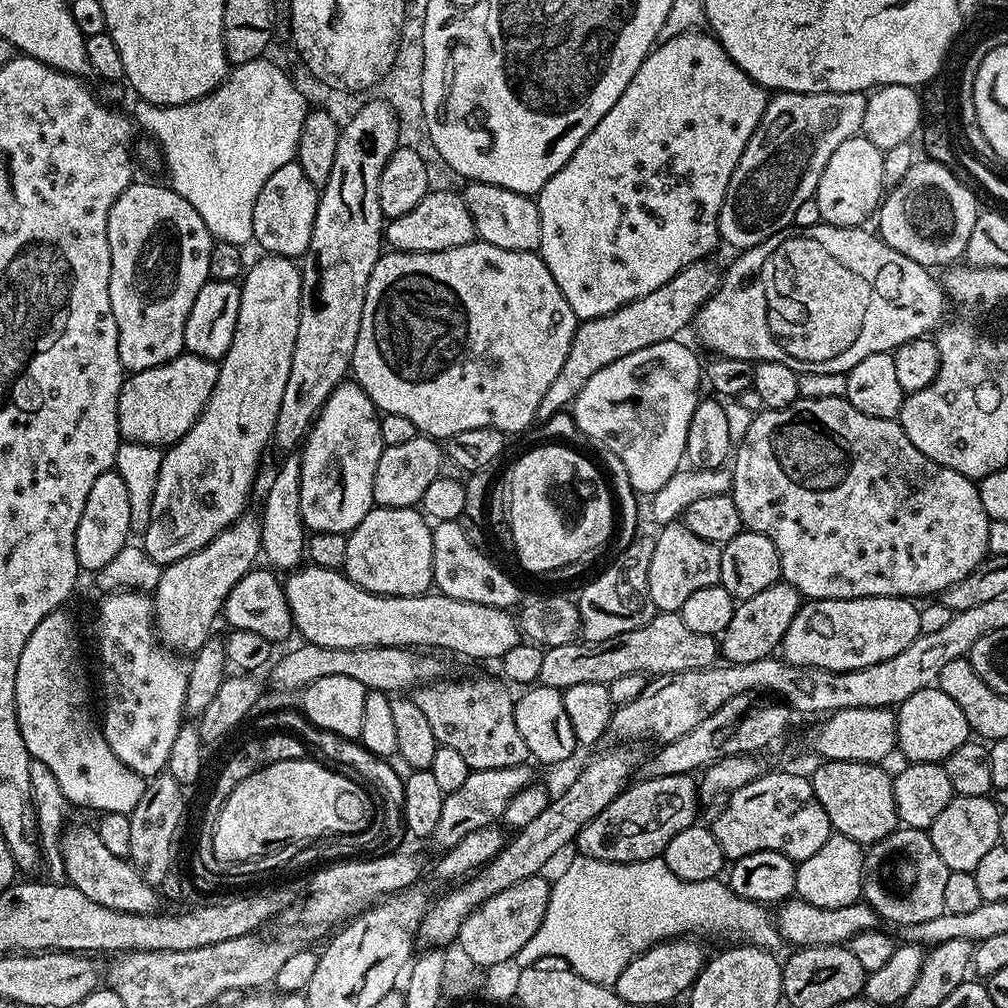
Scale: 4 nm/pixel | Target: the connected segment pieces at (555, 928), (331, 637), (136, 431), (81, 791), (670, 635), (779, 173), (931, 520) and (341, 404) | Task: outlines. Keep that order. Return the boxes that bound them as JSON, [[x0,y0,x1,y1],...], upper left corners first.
[[516,854,782,985],[283,566,522,661],[118,354,218,449],[14,610,145,816],[539,612,718,688],[720,92,868,250],[730,396,992,600],[299,382,385,533]]

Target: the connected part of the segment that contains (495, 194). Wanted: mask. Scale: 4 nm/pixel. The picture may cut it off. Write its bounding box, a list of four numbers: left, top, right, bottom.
[462,180,542,252]

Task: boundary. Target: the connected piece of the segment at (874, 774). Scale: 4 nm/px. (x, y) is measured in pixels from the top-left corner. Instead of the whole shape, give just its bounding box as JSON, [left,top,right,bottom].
[810,760,900,846]

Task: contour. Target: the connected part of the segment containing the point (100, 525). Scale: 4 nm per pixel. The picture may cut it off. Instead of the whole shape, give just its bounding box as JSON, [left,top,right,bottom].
[76,470,131,574]

